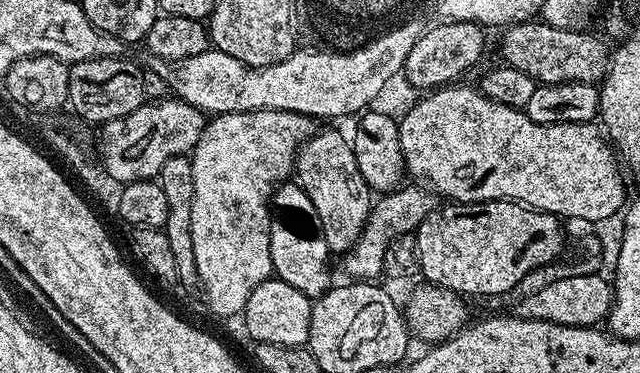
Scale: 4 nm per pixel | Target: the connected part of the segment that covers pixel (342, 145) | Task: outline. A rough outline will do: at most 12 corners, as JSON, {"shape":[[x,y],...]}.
{"shape":[[314,132],[295,181],[319,215],[330,254],[348,253],[371,190],[350,138]]}

